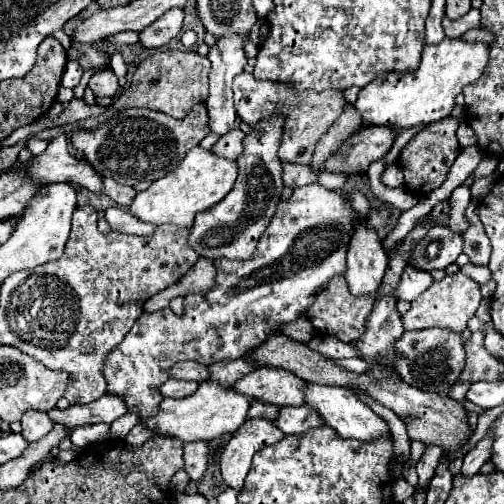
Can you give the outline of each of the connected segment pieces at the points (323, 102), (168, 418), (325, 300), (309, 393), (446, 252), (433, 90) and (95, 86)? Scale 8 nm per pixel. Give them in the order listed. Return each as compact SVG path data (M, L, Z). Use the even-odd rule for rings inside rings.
M240 73L234 79L234 105L242 121L248 123L250 127L259 128L257 124L261 120L273 113L282 113L286 119L284 119L284 133L278 149L280 161L310 165L316 143L328 131L328 127L342 115L348 101L344 99L344 93L340 89L328 89L320 93L314 89L298 91L292 87L292 83L260 81L260 79L254 79L252 73Z
M218 381L200 383L198 391L184 399L164 399L160 403L160 413L148 421L144 421L158 435L178 437L184 443L188 441L210 441L226 433L234 433L240 423L248 419L252 397L236 393L232 387L222 387Z
M334 277L322 291L320 295L316 297L316 303L312 305L312 309L308 309L306 317L310 321L314 321L314 327L324 333L324 335L334 335L338 337L340 341L346 341L346 343L354 343L358 341L358 337L366 331L366 321L368 321L368 315L372 311L372 305L374 305L374 299L376 299L376 293L372 297L352 297L352 293L348 291L348 283L344 277Z
M308 383L306 391L306 403L312 405L312 409L320 409L320 415L324 415L324 421L328 427L332 427L340 437L352 437L358 441L374 441L380 437L390 437L388 423L376 415L354 391L350 389L336 389L328 385L312 385Z
M432 227L428 237L416 245L412 253L412 267L420 271L446 269L450 263L458 259L462 253L462 237L460 233L448 227Z
M444 37L438 45L426 45L422 51L422 63L412 73L388 73L384 81L372 81L366 85L358 101L354 103L356 111L364 125L386 125L400 135L404 129L416 125L436 123L448 117L454 109L454 99L462 89L474 83L488 63L488 45L468 43L462 39Z
M98 69L90 81L88 87L94 91L96 97L112 97L118 93L118 77L114 75L112 69Z

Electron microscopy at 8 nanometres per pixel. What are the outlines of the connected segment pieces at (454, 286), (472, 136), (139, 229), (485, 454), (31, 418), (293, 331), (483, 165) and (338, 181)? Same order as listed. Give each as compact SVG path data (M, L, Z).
M464 273L446 275L442 281L434 281L432 289L428 293L422 293L416 301L412 301L412 307L408 313L402 315L402 323L406 331L414 329L430 329L430 327L450 327L456 333L462 333L466 329L468 319L476 313L480 305L480 285L466 277Z
M462 123L460 129L458 129L458 141L462 147L470 147L470 145L476 145L476 133L474 129L468 125L468 123Z
M110 207L106 209L106 221L110 223L110 227L114 231L120 233L128 233L128 235L140 235L140 237L148 237L156 231L156 225L152 223L144 223L138 217L130 215L126 209L122 207Z
M486 435L474 449L470 449L466 453L464 467L462 467L462 475L464 477L474 477L480 471L480 467L488 461L490 449L492 449L492 435Z
M28 411L22 415L22 437L28 443L34 443L52 431L52 421L48 421L48 413Z
M300 319L300 321L294 321L292 325L286 325L284 329L282 329L282 333L286 333L288 337L292 337L295 341L302 341L302 343L306 343L306 341L310 341L314 335L316 335L316 329L312 327L312 323L308 321L308 319Z
M484 155L484 159L480 161L480 165L478 165L476 171L474 171L474 177L480 179L480 177L488 177L488 175L492 175L492 173L496 171L498 163L500 163L500 159L496 159L496 157L492 157L492 155Z
M320 173L320 183L328 185L328 189L342 189L346 179L340 173Z

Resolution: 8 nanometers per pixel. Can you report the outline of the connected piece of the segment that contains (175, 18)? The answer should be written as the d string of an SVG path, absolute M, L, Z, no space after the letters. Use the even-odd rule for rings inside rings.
M172 9L172 13L166 13L164 17L156 19L152 25L148 25L148 29L144 29L140 33L140 43L146 49L156 49L156 47L168 45L180 33L182 19L184 19L184 11Z

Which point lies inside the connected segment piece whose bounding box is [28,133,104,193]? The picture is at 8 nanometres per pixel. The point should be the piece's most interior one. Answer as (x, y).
(54, 165)

